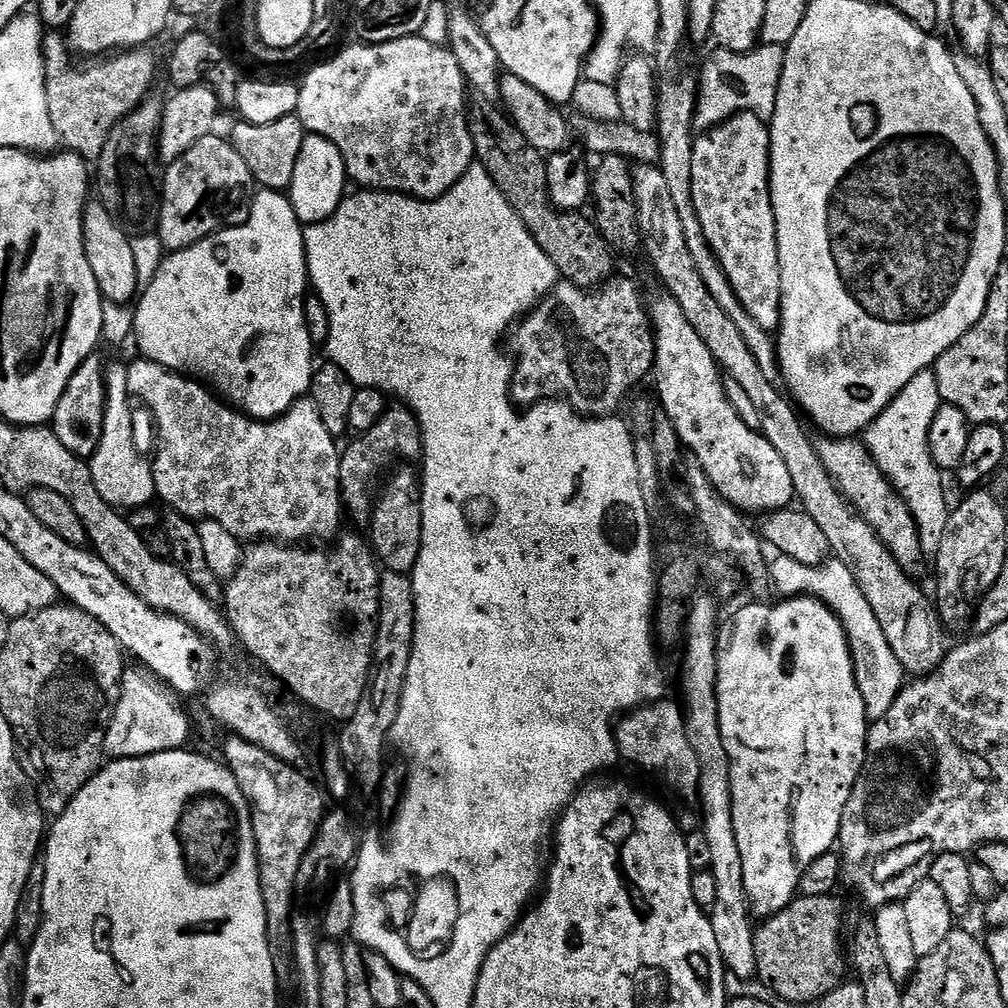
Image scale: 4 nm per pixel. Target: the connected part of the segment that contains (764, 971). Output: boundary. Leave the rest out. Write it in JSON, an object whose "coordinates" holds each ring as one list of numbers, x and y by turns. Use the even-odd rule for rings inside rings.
{"coordinates":[[797,895,778,914,767,917,764,924,755,929,754,958,756,976,770,991,773,997,789,1000,797,1006,815,1005,830,990,834,990,845,979,846,956,840,953,840,912,836,909,832,896]]}

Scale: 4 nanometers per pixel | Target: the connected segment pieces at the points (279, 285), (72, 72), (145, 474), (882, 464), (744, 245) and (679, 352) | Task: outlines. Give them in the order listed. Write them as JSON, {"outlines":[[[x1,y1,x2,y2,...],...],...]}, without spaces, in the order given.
{"outlines":[[[260,190,255,193,251,214,243,222,225,227,212,236,207,236,202,242,189,248,183,248,180,252,165,255,155,278,143,289,142,295,135,305,134,344,136,340,137,346,140,347,139,355,143,359,153,360,154,363,160,364,164,368,172,369,173,372,179,372,203,382,209,389,219,393,231,407,243,412,244,415,251,416,254,420,276,420,284,413,289,412,297,400,305,399,312,387,314,345,306,330,306,314,304,313,304,301,309,288,308,257,304,254,304,228,300,219,296,217,292,201,284,192]],[[48,34,43,37,45,74,48,79,46,82,47,107,50,109,51,121,54,124,54,130,57,131,59,143,67,151,74,153,75,156,81,156,85,162,99,161,102,148,106,146,110,138,110,130,114,130,114,126,118,126,122,118,135,112,137,106,149,99,151,92,148,91,156,80,156,56,150,49,151,47,141,46,120,50,89,63,92,64,89,68,75,68,71,60,73,57,66,47,63,35]],[[109,363,106,368,106,383,108,397,104,411,102,442,90,457,94,486,98,486,98,494,102,494,102,498,106,498,106,502,110,502,115,508,131,510,151,505,156,496,156,483,151,463,147,459,144,461,144,456,136,445,136,424,132,421,133,401,128,390,127,367,123,363]],[[935,371,914,374,914,378,906,382,906,386,894,397,890,406,882,410,880,417,868,425,862,436,862,443,868,448,868,453,874,458,884,477,896,487,901,498,908,504,908,509,916,520,916,527,920,529,920,546,923,555,928,558,936,555,938,546,942,542,942,530,946,530,950,511,948,496,944,493,944,480,940,477,943,476,942,469,934,462,930,454,930,426,934,422,934,414,938,414,941,403]],[[740,112,737,116,732,116,717,124,715,128,701,131,695,137,692,146,692,173,694,182,692,183,692,197,694,198,694,210,698,214,698,222,702,222,702,234,706,234,706,242,714,250,722,270,726,270,726,278,730,278,730,286,734,286,734,294,738,294,738,302,762,326,762,330,775,333,780,327,780,307,782,306,782,278,780,277,780,255,778,254,778,238,776,237,776,215,772,205,772,133,769,125,752,112]],[[660,294,650,304,656,337,655,375,660,375,659,407,670,418,678,438,691,459,706,470,706,478,718,486,718,494,745,514,779,512,793,503,796,491,778,450,766,442,757,429,746,426,730,406,724,393,724,380,719,364,706,350,694,326,686,322,682,306,672,296]]]}

